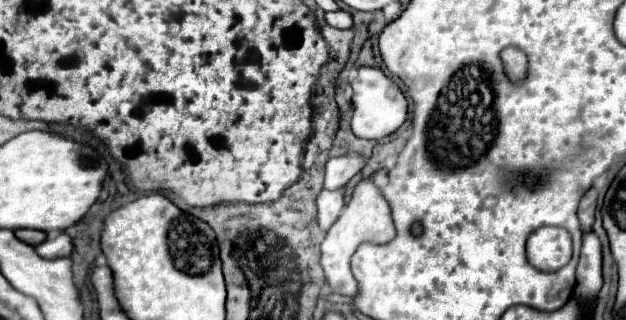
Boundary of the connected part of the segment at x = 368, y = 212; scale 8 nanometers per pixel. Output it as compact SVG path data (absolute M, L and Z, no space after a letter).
M371 179L361 181L355 187L353 197L345 205L341 217L333 223L333 227L327 231L327 237L321 243L321 267L325 271L325 279L331 287L331 291L333 293L355 293L357 285L351 275L351 257L357 251L357 247L363 243L383 245L383 243L389 243L395 235L397 235L397 231L393 227L387 201L377 191L377 187L371 183Z

